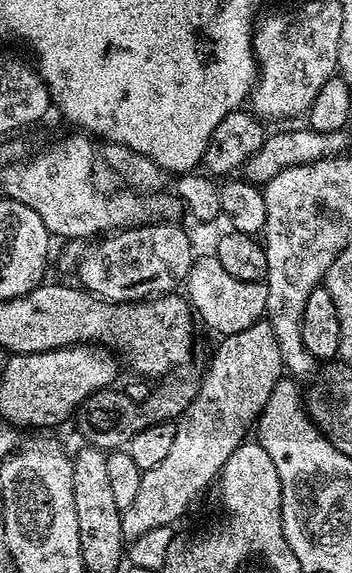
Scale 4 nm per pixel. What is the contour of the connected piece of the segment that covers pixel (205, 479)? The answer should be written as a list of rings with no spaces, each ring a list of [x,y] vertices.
[[[268,321],[250,325],[237,335],[225,335],[208,363],[208,372],[199,380],[200,388],[179,419],[168,456],[154,469],[143,472],[138,494],[130,509],[122,512],[122,533],[133,541],[159,527],[172,527],[188,511],[188,506],[219,476],[230,453],[249,438],[259,420],[274,385],[285,374],[281,350],[274,329]]]

